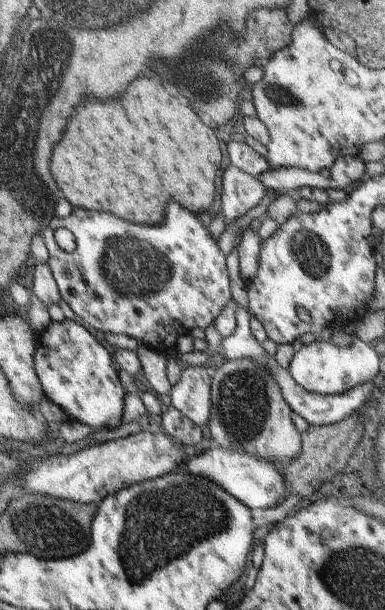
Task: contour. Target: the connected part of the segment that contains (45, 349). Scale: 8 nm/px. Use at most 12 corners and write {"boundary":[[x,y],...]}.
{"boundary":[[53,321],[36,365],[47,397],[94,429],[122,425],[113,350]]}

